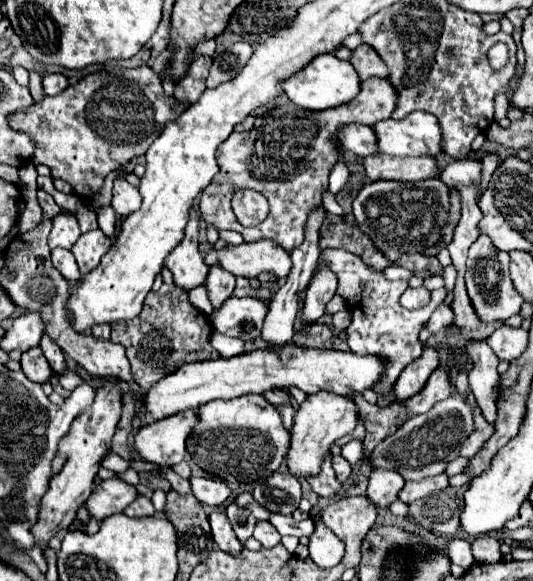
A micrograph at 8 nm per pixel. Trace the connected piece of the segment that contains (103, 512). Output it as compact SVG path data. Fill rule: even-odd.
M109 479L109 481L103 481L93 491L85 507L89 515L93 515L97 521L103 521L109 515L123 513L125 507L131 505L131 501L135 501L135 497L139 497L139 491L135 485L129 485L123 479Z

